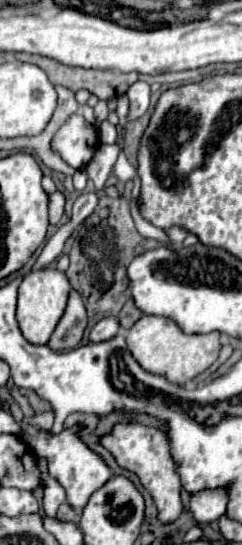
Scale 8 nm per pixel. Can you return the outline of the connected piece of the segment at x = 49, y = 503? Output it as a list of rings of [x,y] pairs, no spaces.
[[[37,460],[41,472],[43,472],[43,508],[45,508],[45,516],[49,518],[57,518],[55,512],[59,508],[59,504],[65,500],[65,490],[59,486],[57,480],[53,480],[51,476],[47,476],[47,468],[45,468],[45,460]]]

